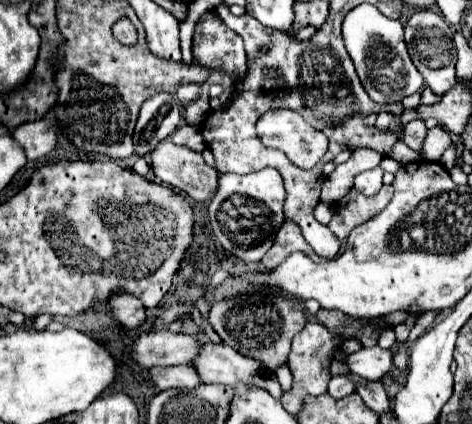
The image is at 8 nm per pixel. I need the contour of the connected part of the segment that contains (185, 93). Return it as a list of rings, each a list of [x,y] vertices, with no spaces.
[[[183,84],[179,90],[177,90],[177,100],[181,100],[181,104],[189,104],[189,100],[195,100],[197,94],[201,92],[201,86],[199,84]]]

